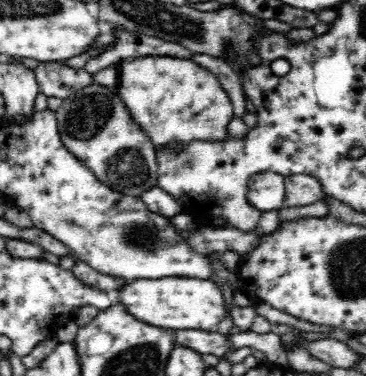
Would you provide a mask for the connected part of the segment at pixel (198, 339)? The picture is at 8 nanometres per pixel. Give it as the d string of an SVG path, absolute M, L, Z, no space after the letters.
M179 330L173 331L173 334L177 345L192 348L199 354L214 354L222 357L233 352L229 344L230 335L222 335L216 330Z

